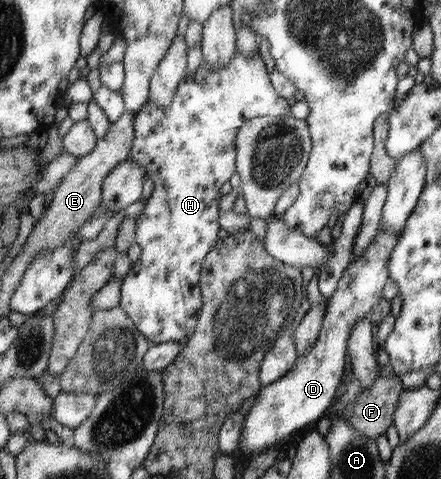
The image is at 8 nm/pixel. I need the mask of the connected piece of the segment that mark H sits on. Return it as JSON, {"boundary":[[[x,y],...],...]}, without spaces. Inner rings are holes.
{"boundary":[[[257,47],[257,52],[252,58],[246,58],[241,55],[239,50],[235,54],[235,58],[231,60],[230,64],[227,64],[220,70],[210,70],[207,67],[207,62],[202,60],[194,77],[187,74],[183,81],[178,85],[176,92],[174,93],[173,101],[170,103],[169,108],[161,108],[147,101],[144,107],[136,112],[135,116],[135,142],[129,161],[138,164],[142,170],[144,170],[146,179],[151,179],[154,183],[154,187],[148,200],[144,200],[144,210],[142,214],[136,217],[136,244],[140,246],[141,255],[138,262],[133,263],[130,272],[122,279],[121,294],[122,298],[119,303],[119,307],[124,308],[129,317],[134,320],[134,324],[137,324],[137,328],[141,330],[144,335],[149,339],[152,344],[160,344],[168,341],[179,342],[180,344],[186,344],[190,336],[193,335],[198,322],[198,312],[202,309],[202,296],[200,288],[200,271],[204,270],[205,259],[208,258],[210,250],[216,247],[216,240],[218,240],[218,204],[220,204],[220,190],[222,186],[230,180],[230,176],[237,172],[237,138],[236,132],[240,131],[240,128],[247,122],[258,116],[285,116],[289,114],[292,102],[285,98],[280,98],[276,94],[276,90],[272,88],[270,80],[268,80],[268,68],[264,66],[264,60],[260,57],[260,52]]]}

